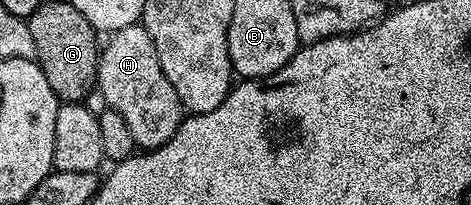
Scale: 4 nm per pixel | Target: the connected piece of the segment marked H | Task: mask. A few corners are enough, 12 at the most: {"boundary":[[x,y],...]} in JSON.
{"boundary":[[142,24],[109,34],[97,92],[139,150],[168,143],[184,110]]}

